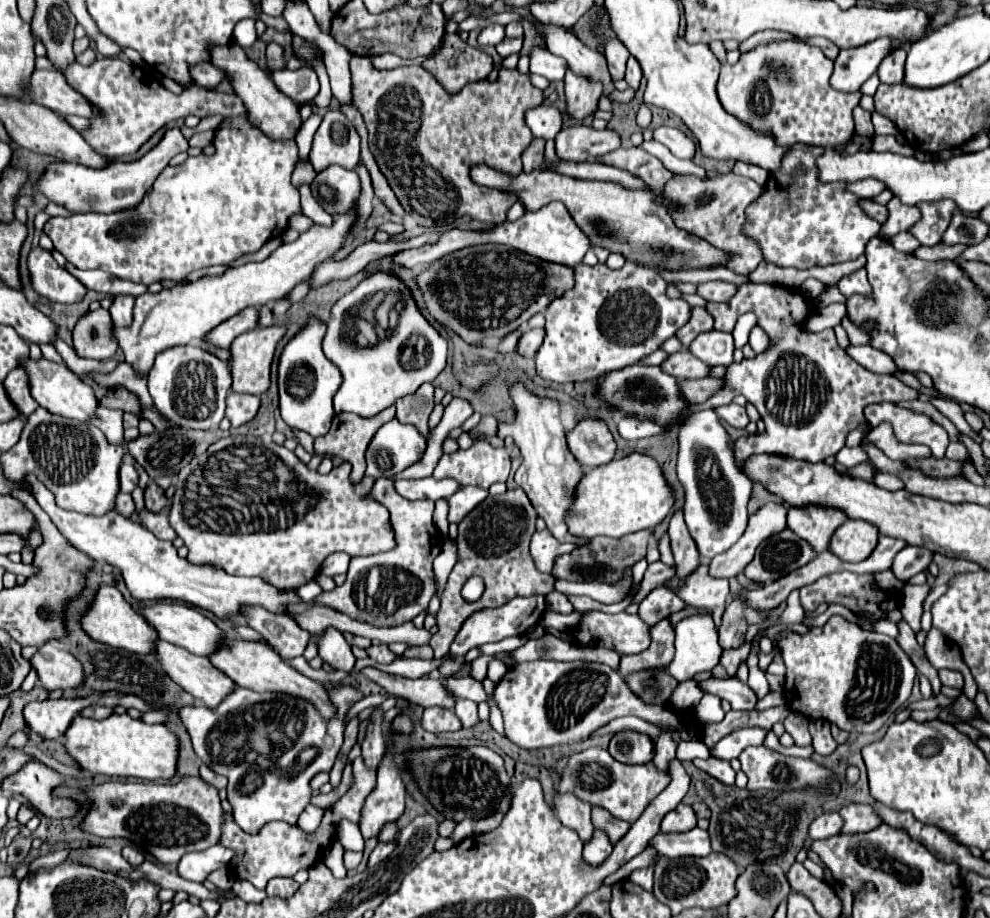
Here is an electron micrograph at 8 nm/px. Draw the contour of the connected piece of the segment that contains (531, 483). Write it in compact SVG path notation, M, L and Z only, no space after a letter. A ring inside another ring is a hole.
M514 384L510 388L510 396L518 408L518 416L512 424L498 424L498 436L512 436L522 452L522 466L516 470L516 482L528 494L532 506L536 508L538 516L546 522L552 536L560 542L576 544L578 548L588 546L588 538L578 538L568 532L566 516L570 512L576 488L584 478L584 470L568 450L566 444L566 430L560 424L558 404L550 398L538 398L530 394L522 384Z

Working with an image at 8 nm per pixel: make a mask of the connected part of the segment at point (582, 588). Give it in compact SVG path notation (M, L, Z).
M626 572L622 584L602 584L602 582L566 582L556 580L554 588L566 596L590 596L602 604L612 604L624 598L628 586L632 584L632 572Z

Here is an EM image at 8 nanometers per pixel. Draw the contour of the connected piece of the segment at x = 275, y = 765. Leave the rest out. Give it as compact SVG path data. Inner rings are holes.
M328 682L326 690L336 708L330 720L318 716L318 710L308 700L280 692L254 692L250 688L234 690L216 708L188 706L178 710L196 754L206 766L228 778L228 802L234 810L234 822L246 834L258 834L260 828L272 820L296 824L300 812L310 804L312 798L310 780L320 772L332 770L344 742L348 710L352 704L362 700L364 694L354 686L340 682ZM288 720L300 720L302 730L292 734ZM250 724L272 724L272 734L268 734L268 730L258 730L258 726L254 730ZM250 750L270 750L270 754L272 750L282 752L278 756L268 754L268 758L262 758L250 756ZM260 760L266 760L268 764L262 764Z

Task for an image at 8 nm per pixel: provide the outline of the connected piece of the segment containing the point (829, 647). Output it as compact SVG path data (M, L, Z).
M832 616L826 626L810 628L806 634L788 634L778 640L778 646L786 664L786 704L810 720L820 718L846 732L872 734L912 694L916 668L898 642L878 632L866 632L842 616Z

